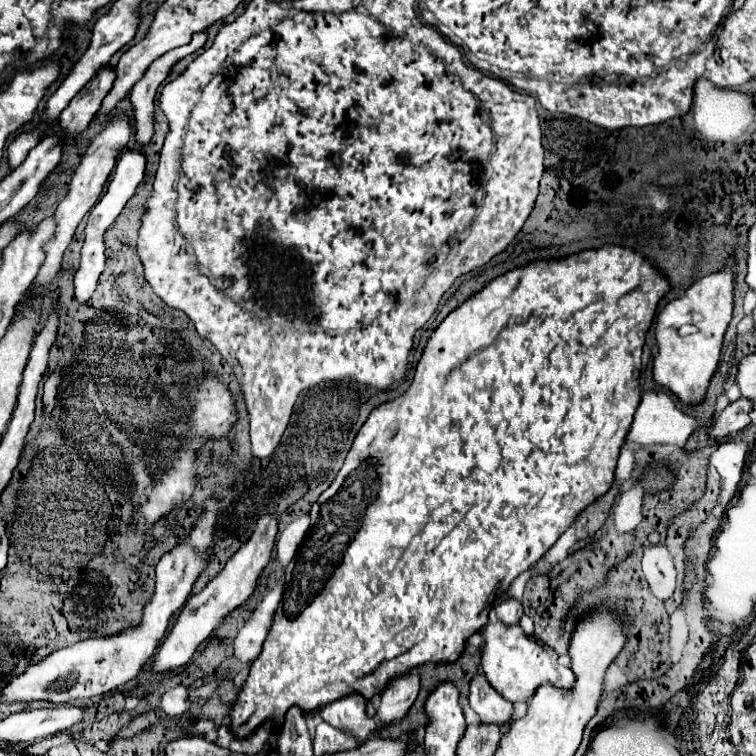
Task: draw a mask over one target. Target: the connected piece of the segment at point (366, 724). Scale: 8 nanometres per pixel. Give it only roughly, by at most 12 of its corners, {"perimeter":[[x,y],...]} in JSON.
{"perimeter":[[351,692],[319,714],[363,742],[377,726],[363,694]]}

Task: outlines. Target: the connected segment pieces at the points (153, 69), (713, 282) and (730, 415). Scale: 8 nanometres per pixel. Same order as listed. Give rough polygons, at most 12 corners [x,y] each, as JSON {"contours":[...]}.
{"contours":[[[205,32],[157,58],[131,90],[133,138],[147,146],[155,134],[153,100],[171,66],[197,52]],[[729,266],[657,316],[653,378],[703,400],[733,312]],[[739,398],[711,418],[719,440],[749,424],[751,400]]]}

